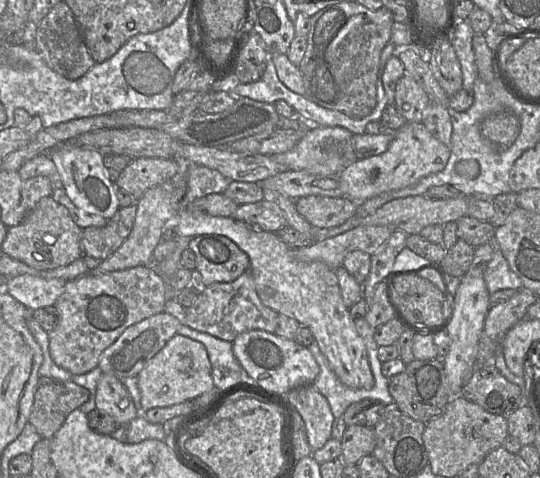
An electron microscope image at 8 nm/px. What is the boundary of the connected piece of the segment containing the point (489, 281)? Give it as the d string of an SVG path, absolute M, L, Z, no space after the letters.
M497 250L484 271L484 279L490 293L501 289L520 290L523 286L521 278L511 270L501 250Z

